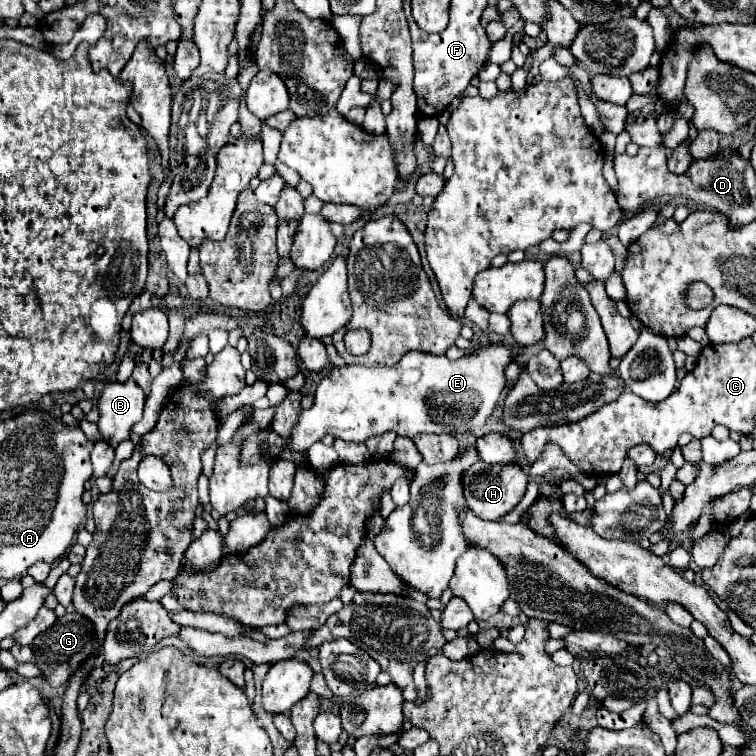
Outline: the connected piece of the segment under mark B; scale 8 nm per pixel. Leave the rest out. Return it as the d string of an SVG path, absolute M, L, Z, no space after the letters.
M134 378L104 386L98 398L98 430L106 442L118 446L120 440L130 436L132 426L142 418L144 398L146 394L134 384Z

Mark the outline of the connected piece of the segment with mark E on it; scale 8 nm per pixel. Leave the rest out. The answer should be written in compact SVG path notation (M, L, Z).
M486 346L478 354L472 354L468 358L460 360L450 360L448 356L438 356L438 354L428 354L428 352L406 352L402 360L392 366L342 366L342 368L332 368L322 376L322 380L316 386L314 392L314 404L310 410L304 410L296 424L294 432L290 432L290 438L278 436L274 430L260 430L252 434L250 438L244 440L240 460L242 464L256 464L262 460L262 456L270 456L270 460L280 458L282 452L306 452L314 442L318 442L322 436L330 434L348 442L366 442L366 438L394 430L398 436L412 438L416 434L458 434L458 432L468 432L478 426L482 426L488 416L492 414L494 406L498 404L500 392L504 388L504 366L510 362L510 350L504 346Z

